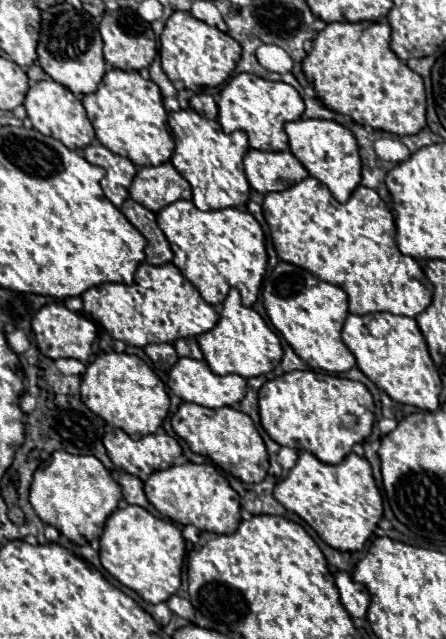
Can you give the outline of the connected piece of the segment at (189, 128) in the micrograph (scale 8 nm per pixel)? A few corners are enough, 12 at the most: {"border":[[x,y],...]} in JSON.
{"border":[[168,114],[172,164],[198,210],[248,202],[244,132]]}

